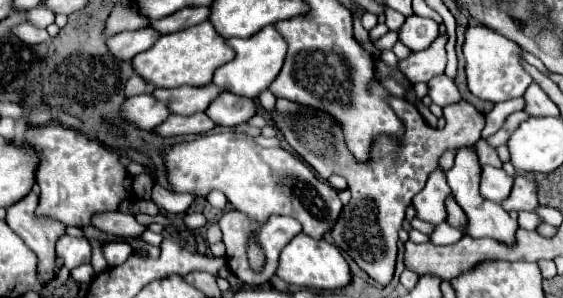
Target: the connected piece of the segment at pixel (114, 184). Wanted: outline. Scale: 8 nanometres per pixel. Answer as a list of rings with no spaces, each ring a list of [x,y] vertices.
[[[58,123],[28,127],[24,141],[40,149],[40,165],[36,181],[40,185],[38,215],[48,215],[64,225],[90,225],[90,219],[98,211],[114,211],[124,199],[132,199],[132,179],[120,165],[118,153],[104,147],[100,141],[90,139],[78,129],[68,129]]]

